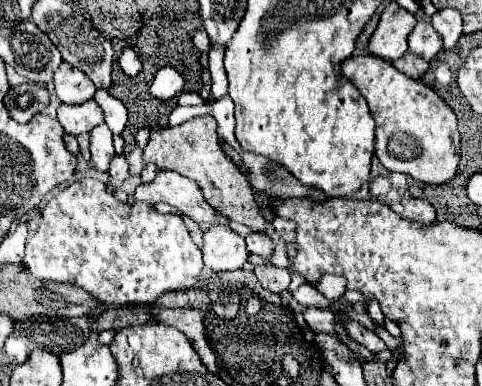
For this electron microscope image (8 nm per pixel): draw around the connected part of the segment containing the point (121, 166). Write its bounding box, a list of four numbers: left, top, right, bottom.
[108,154,129,182]

